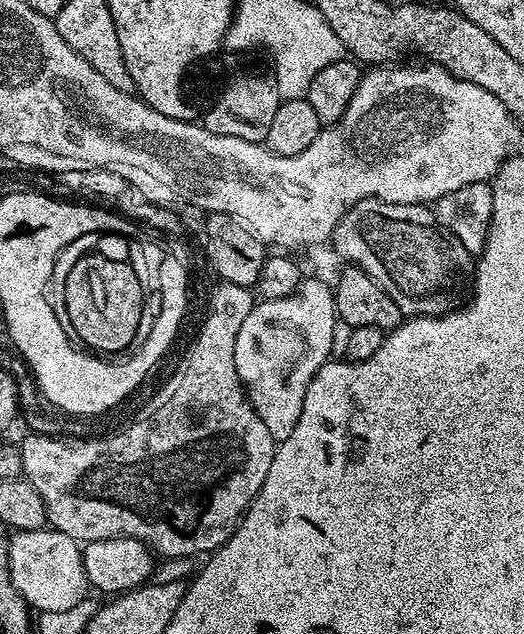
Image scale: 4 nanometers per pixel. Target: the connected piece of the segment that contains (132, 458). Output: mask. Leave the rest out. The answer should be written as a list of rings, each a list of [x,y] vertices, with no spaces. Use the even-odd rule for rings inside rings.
[[[225,280],[216,282],[212,293],[208,296],[208,313],[205,314],[204,321],[201,322],[200,329],[197,330],[196,337],[192,340],[192,345],[185,350],[180,365],[173,370],[172,377],[149,400],[146,400],[140,411],[129,419],[132,421],[121,432],[112,432],[109,436],[101,434],[95,438],[53,438],[28,434],[25,435],[24,441],[19,441],[20,461],[24,467],[23,479],[32,483],[34,490],[38,490],[38,494],[42,494],[48,524],[55,531],[66,534],[77,542],[129,536],[148,545],[157,557],[169,560],[177,560],[183,556],[203,557],[205,554],[215,552],[232,537],[236,525],[240,523],[241,516],[248,511],[252,505],[252,499],[262,490],[266,482],[266,474],[270,474],[270,462],[274,462],[278,443],[270,434],[270,430],[266,430],[262,418],[258,418],[254,406],[248,401],[244,383],[238,378],[238,370],[234,366],[234,342],[238,342],[238,330],[242,330],[242,322],[246,322],[246,314],[250,314],[252,309],[254,303],[252,294],[254,296],[253,289],[246,286],[238,286],[234,282]]]

